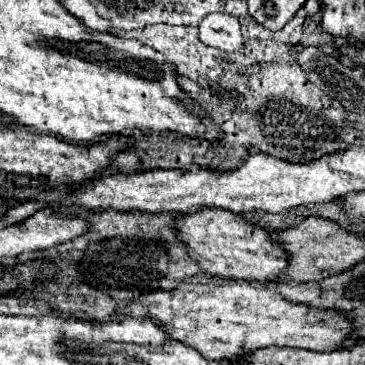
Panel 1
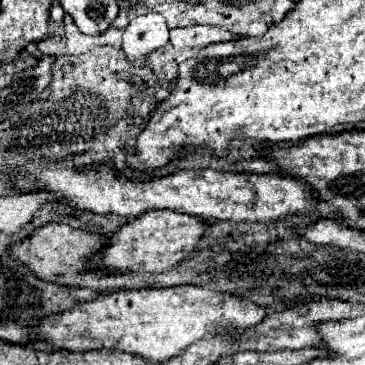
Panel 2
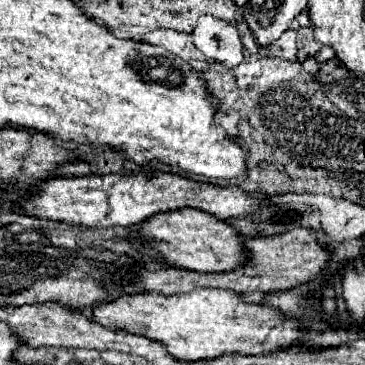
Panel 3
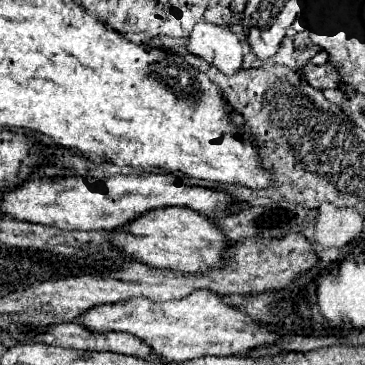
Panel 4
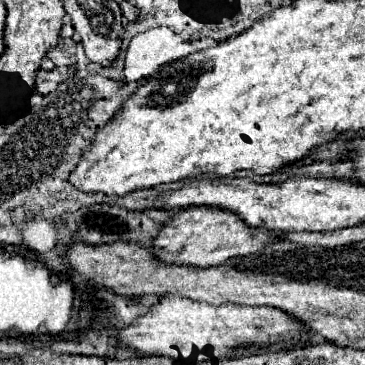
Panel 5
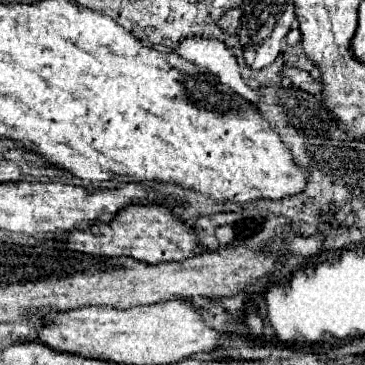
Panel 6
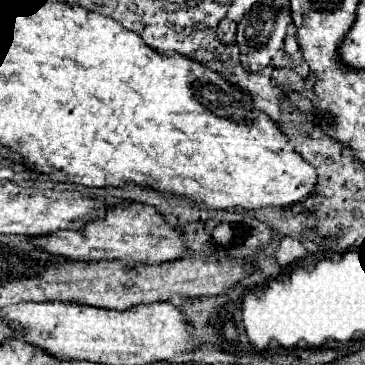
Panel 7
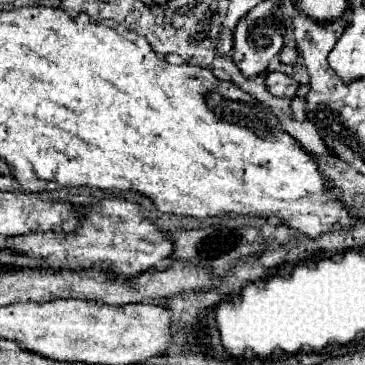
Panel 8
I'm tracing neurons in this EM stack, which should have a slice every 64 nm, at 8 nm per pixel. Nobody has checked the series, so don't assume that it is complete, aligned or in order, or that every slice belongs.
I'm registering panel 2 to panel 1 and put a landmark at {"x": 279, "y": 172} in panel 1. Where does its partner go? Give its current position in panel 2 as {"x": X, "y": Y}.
{"x": 85, "y": 172}

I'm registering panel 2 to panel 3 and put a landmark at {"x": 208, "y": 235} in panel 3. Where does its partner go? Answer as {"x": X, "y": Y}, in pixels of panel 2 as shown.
{"x": 156, "y": 235}

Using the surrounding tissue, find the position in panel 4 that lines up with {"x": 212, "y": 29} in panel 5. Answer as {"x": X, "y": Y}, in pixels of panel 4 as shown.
{"x": 152, "y": 29}

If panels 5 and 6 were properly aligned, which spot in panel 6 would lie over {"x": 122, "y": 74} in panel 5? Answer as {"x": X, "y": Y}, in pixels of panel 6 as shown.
{"x": 242, "y": 74}

